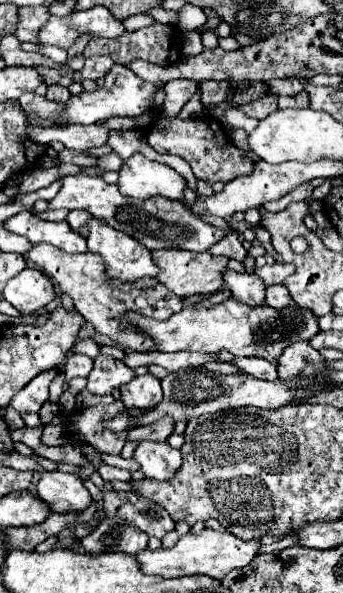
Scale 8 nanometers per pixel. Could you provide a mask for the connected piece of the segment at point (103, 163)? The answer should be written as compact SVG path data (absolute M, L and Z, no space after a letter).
M109 153L105 157L99 157L99 163L97 165L101 169L105 169L105 171L119 171L121 165L123 165L123 159L117 153Z

